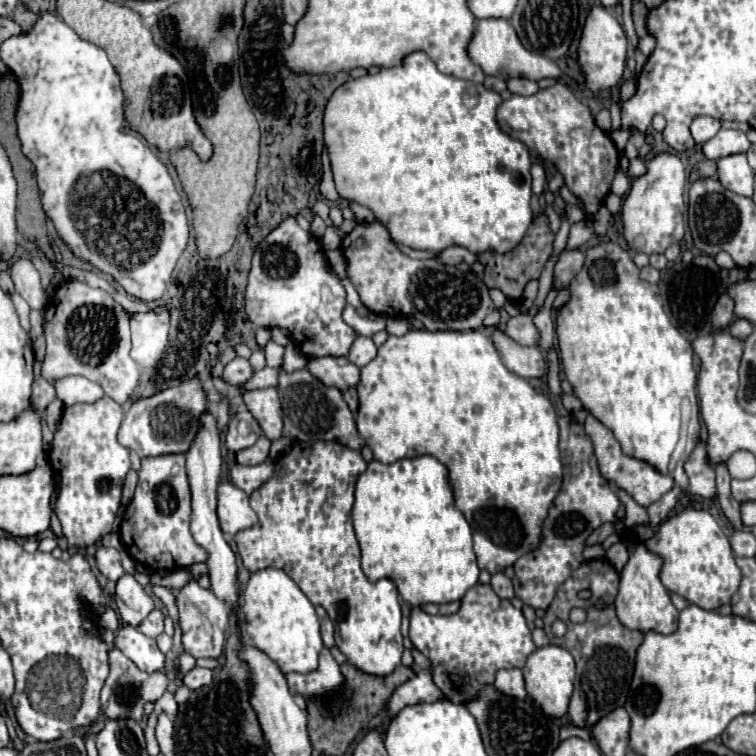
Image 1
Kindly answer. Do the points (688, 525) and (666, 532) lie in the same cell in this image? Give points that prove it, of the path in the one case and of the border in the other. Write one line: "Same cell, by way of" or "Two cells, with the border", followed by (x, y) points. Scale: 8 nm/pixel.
Same cell, by way of (671, 525)

